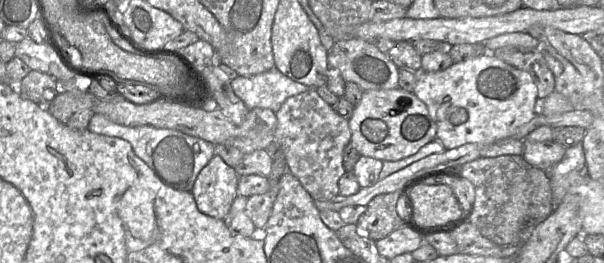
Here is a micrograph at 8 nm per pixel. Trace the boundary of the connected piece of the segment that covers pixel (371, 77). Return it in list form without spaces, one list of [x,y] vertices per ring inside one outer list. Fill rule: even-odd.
[[[360,38],[335,41],[328,51],[327,59],[329,67],[338,70],[345,82],[354,82],[363,91],[399,87],[399,68],[373,42]]]

